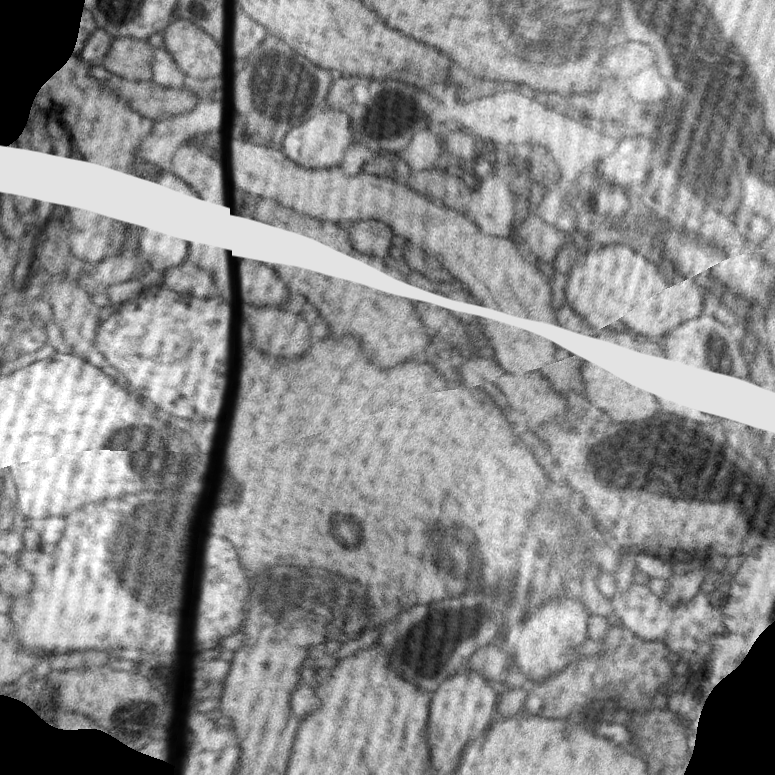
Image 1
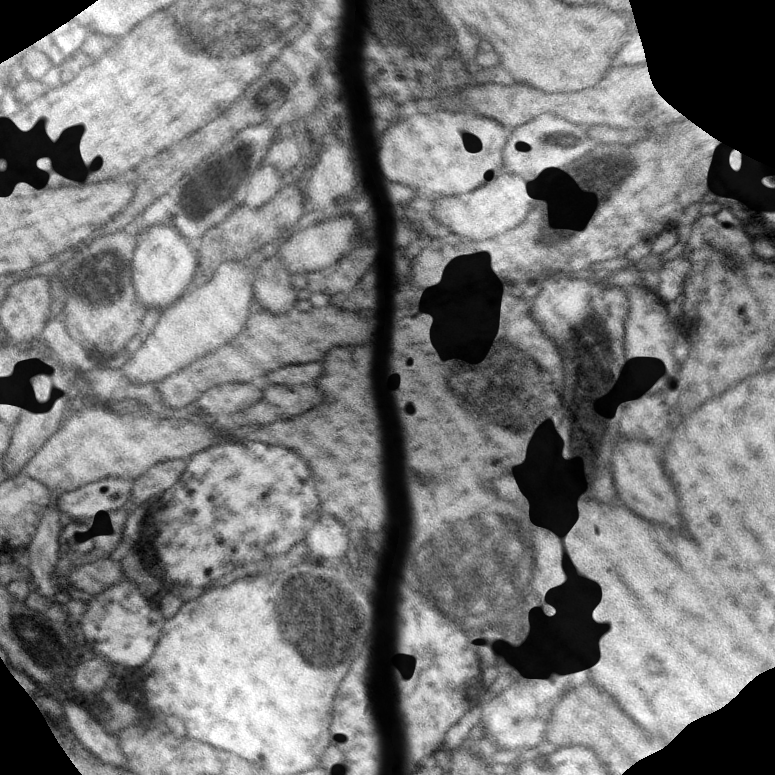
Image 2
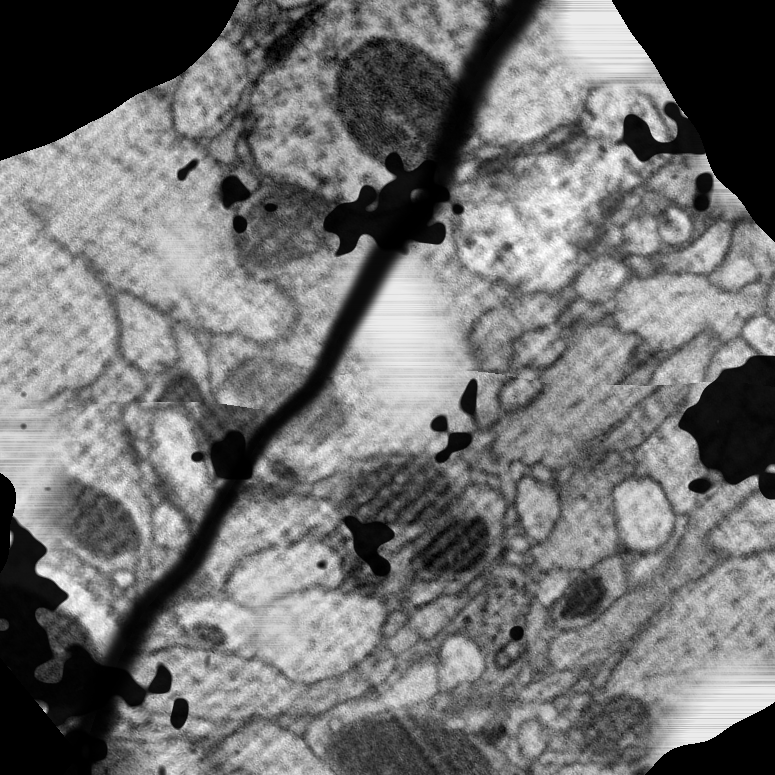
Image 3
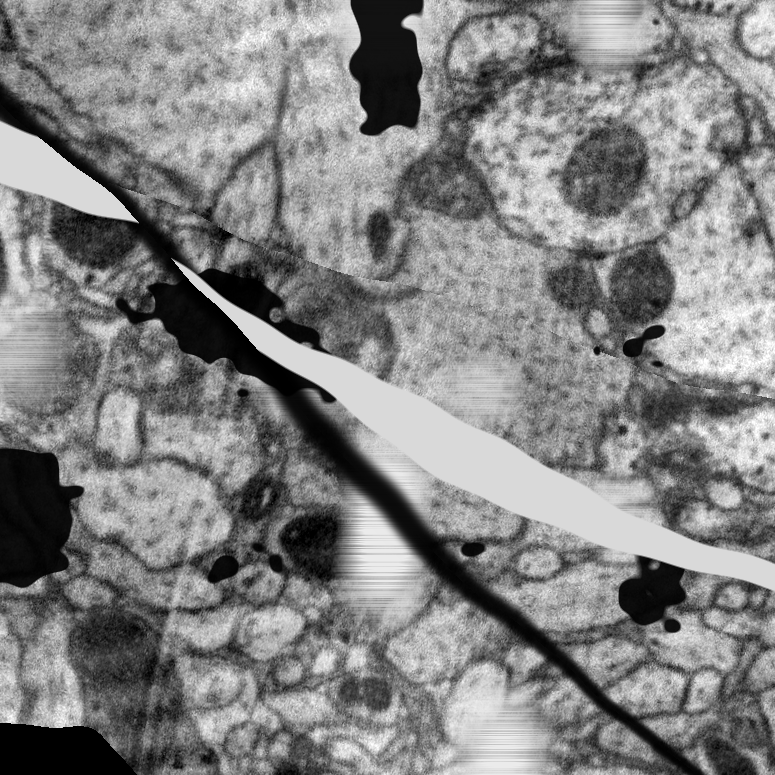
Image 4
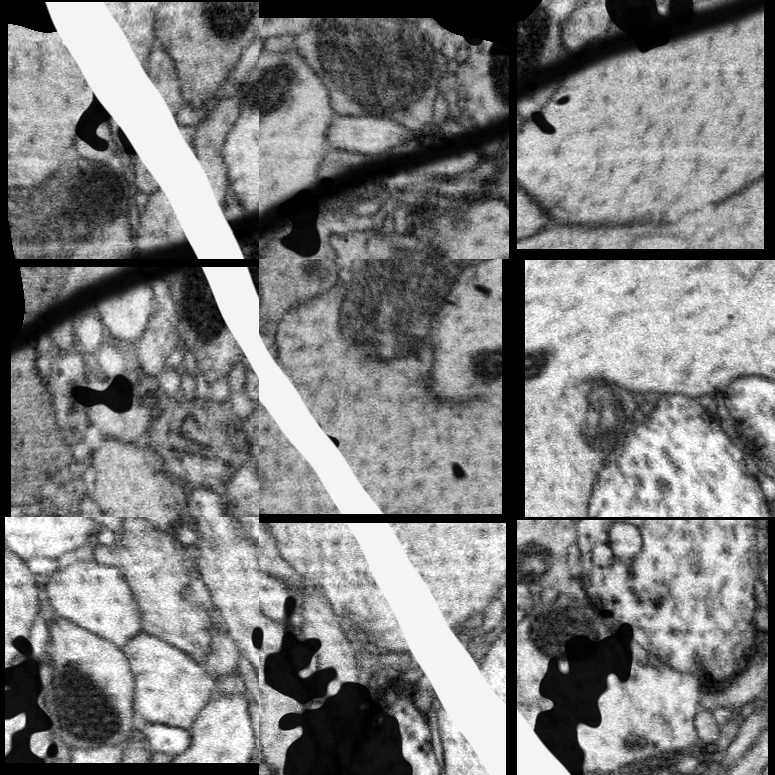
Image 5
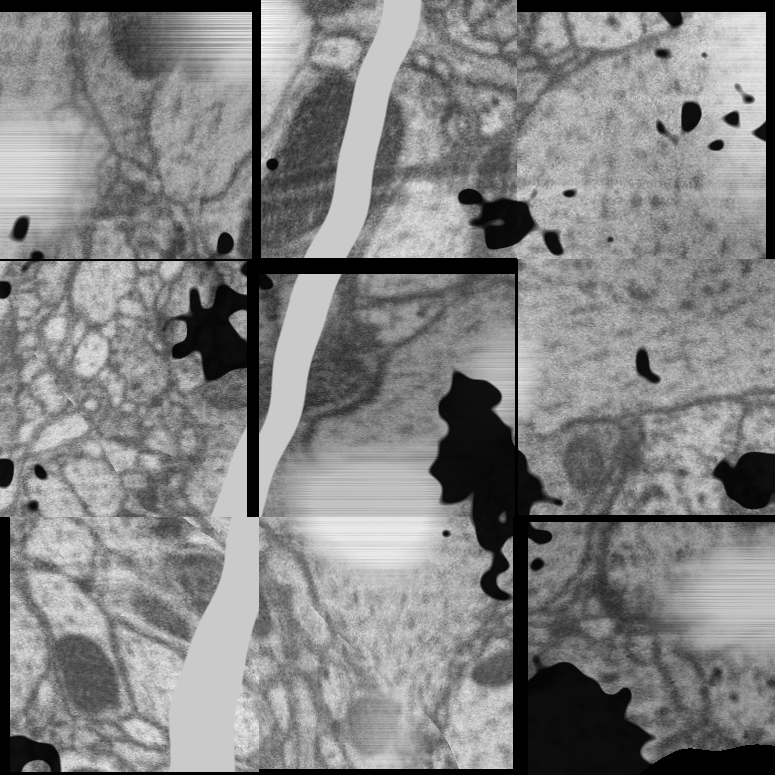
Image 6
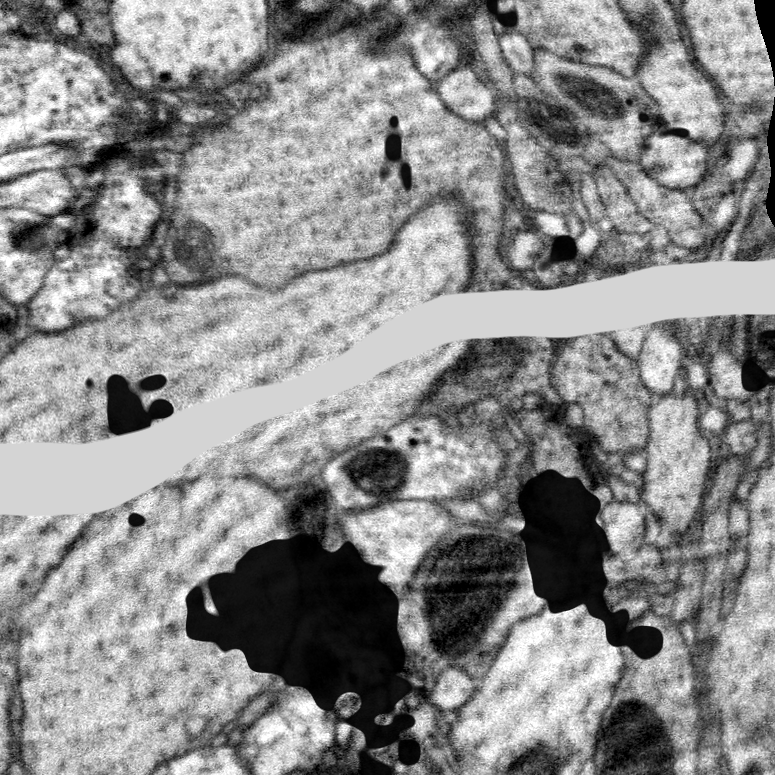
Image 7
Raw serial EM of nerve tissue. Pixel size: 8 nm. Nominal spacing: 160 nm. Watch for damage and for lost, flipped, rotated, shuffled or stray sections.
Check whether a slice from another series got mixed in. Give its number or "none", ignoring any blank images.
none

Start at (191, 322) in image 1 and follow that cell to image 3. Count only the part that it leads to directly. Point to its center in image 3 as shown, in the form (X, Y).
(522, 219)

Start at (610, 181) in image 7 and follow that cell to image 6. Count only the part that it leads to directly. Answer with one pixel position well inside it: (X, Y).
(99, 488)

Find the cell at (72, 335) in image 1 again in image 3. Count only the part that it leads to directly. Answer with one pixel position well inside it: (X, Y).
(679, 182)

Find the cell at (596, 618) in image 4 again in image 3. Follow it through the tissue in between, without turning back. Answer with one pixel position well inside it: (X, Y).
(577, 406)

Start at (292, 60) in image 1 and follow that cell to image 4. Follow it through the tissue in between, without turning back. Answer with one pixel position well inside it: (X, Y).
(525, 659)

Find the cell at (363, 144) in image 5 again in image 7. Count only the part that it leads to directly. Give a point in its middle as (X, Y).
(452, 688)

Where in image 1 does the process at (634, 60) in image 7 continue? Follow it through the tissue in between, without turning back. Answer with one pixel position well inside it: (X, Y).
(196, 53)

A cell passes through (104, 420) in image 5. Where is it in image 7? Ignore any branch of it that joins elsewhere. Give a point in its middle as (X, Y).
(729, 379)

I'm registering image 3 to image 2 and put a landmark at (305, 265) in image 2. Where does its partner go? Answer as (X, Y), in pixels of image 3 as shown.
(510, 508)

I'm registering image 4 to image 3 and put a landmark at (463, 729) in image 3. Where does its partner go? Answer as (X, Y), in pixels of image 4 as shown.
(192, 693)

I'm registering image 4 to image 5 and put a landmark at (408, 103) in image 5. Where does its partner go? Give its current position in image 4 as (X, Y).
(98, 339)

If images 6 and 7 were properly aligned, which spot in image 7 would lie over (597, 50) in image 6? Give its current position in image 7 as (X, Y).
(223, 744)

